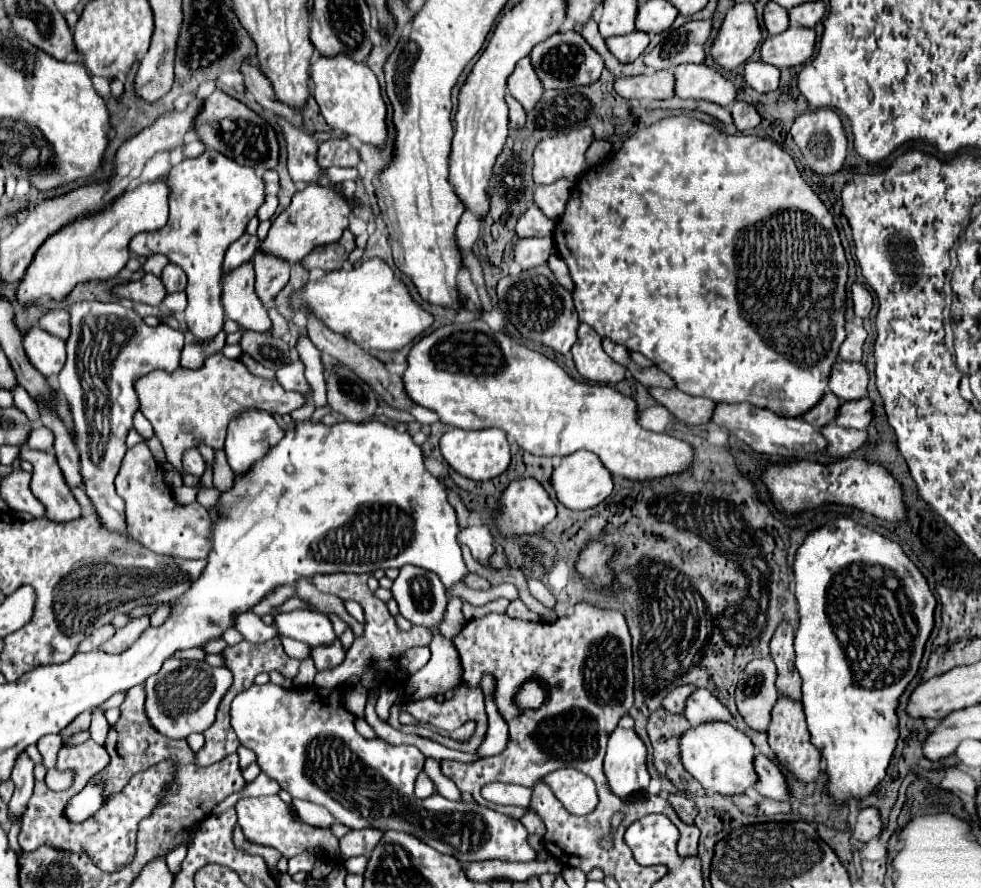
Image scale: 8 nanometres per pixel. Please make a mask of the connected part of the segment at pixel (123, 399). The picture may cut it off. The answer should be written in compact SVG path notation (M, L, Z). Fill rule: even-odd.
M84 301L70 309L72 333L66 341L68 359L60 371L60 391L70 403L80 449L80 473L84 489L110 531L126 533L124 501L114 491L114 477L126 453L126 435L132 429L132 415L138 409L134 381L154 369L174 371L180 367L184 333L164 325L150 327L132 309L120 303Z

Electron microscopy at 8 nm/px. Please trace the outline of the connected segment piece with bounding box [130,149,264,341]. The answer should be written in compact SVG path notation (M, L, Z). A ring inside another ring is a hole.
M208 149L200 157L184 159L180 165L172 167L168 183L172 193L170 219L166 227L152 233L138 233L130 241L130 251L138 257L160 253L184 269L188 275L188 307L184 311L184 319L190 333L194 333L198 341L206 341L224 325L224 307L220 303L220 265L224 263L224 253L228 245L246 231L248 221L264 203L264 181L256 177L252 167L238 165L222 153Z

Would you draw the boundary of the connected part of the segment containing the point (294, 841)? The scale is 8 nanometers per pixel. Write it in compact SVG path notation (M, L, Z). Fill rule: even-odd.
M270 795L270 797L244 797L244 799L240 799L236 803L236 811L238 811L238 825L242 827L244 835L250 841L254 841L254 843L274 847L284 857L294 857L294 855L300 855L302 851L308 851L310 847L320 847L326 859L330 859L332 863L344 863L342 857L340 857L338 839L332 835L332 831L302 823L300 819L294 817L292 809L278 795Z

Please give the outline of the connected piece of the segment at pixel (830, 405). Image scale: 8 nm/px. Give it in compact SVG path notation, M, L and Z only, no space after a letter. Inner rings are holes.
M828 391L826 397L822 397L820 405L812 407L806 415L802 415L802 419L808 421L810 425L816 425L818 429L822 429L822 427L830 425L832 421L836 421L838 411L840 411L840 399L832 391Z

